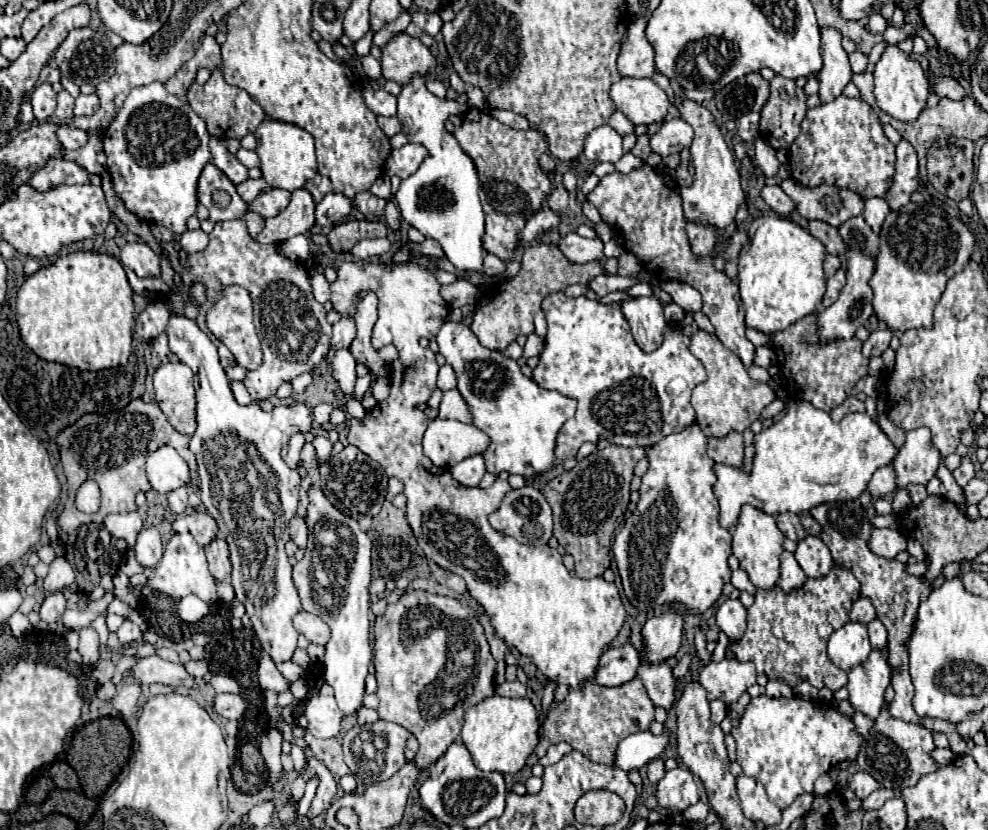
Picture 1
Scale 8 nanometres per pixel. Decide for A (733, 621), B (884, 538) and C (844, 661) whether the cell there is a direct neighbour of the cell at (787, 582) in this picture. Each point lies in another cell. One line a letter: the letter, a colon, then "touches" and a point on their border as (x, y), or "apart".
A: apart
B: apart
C: apart

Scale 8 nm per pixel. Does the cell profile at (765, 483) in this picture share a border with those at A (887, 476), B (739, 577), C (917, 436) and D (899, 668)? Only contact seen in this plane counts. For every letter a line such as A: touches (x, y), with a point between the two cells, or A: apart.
A: touches (873, 474)
B: apart
C: touches (895, 457)
D: touches (832, 502)

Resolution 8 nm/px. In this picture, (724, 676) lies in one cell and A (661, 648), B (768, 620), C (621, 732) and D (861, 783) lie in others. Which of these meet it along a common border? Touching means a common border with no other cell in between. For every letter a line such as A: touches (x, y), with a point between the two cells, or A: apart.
A: apart
B: touches (747, 660)
C: apart
D: apart

